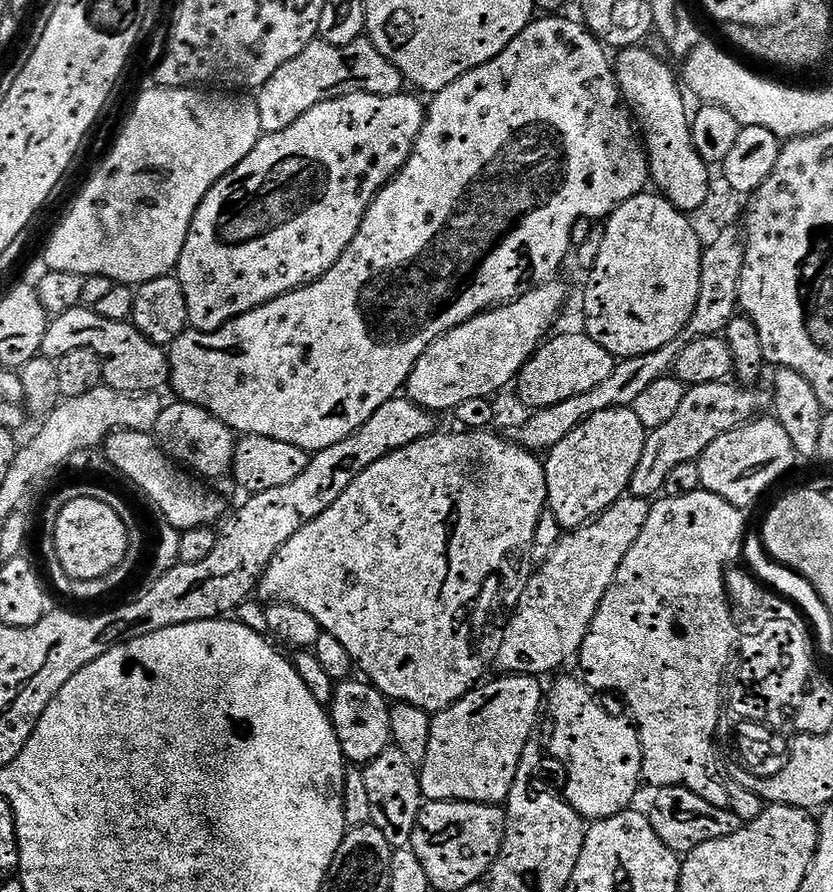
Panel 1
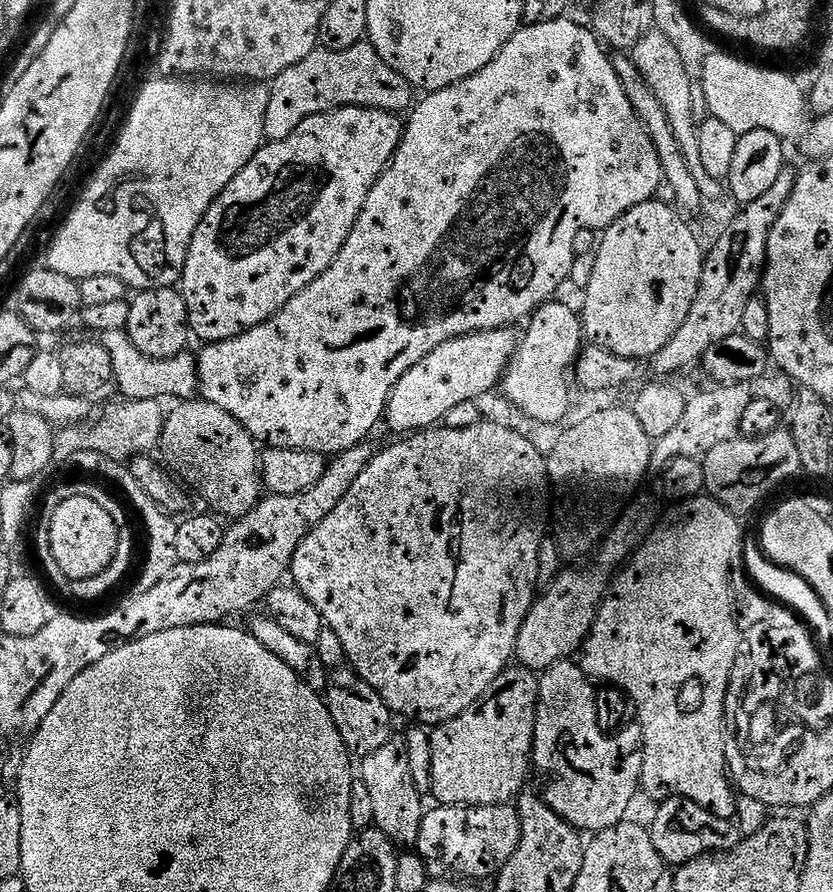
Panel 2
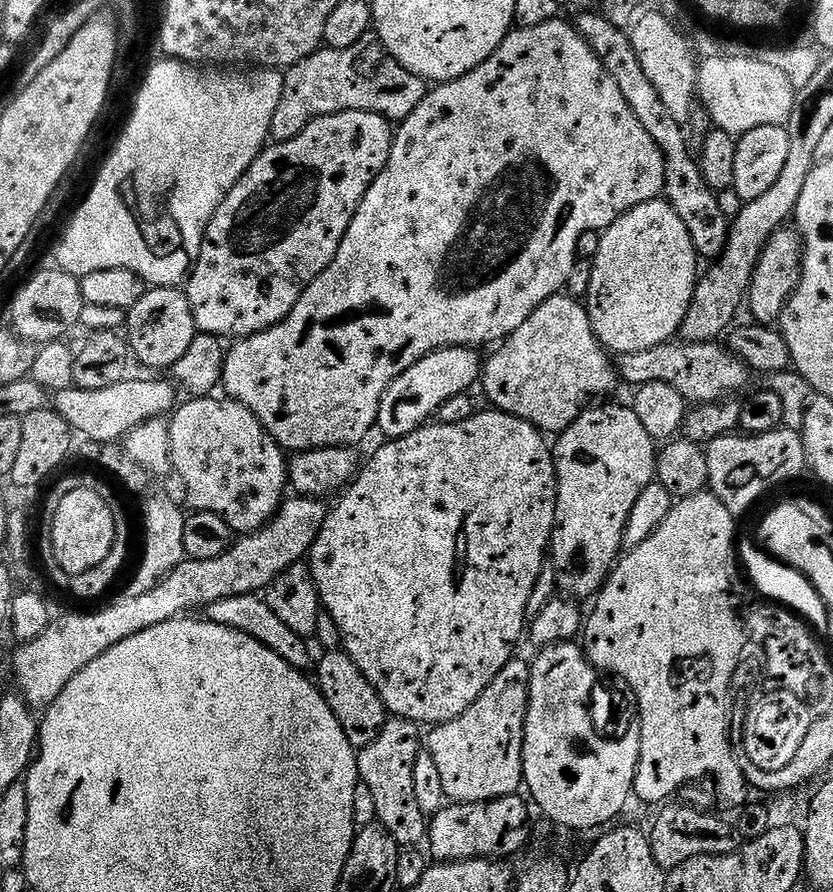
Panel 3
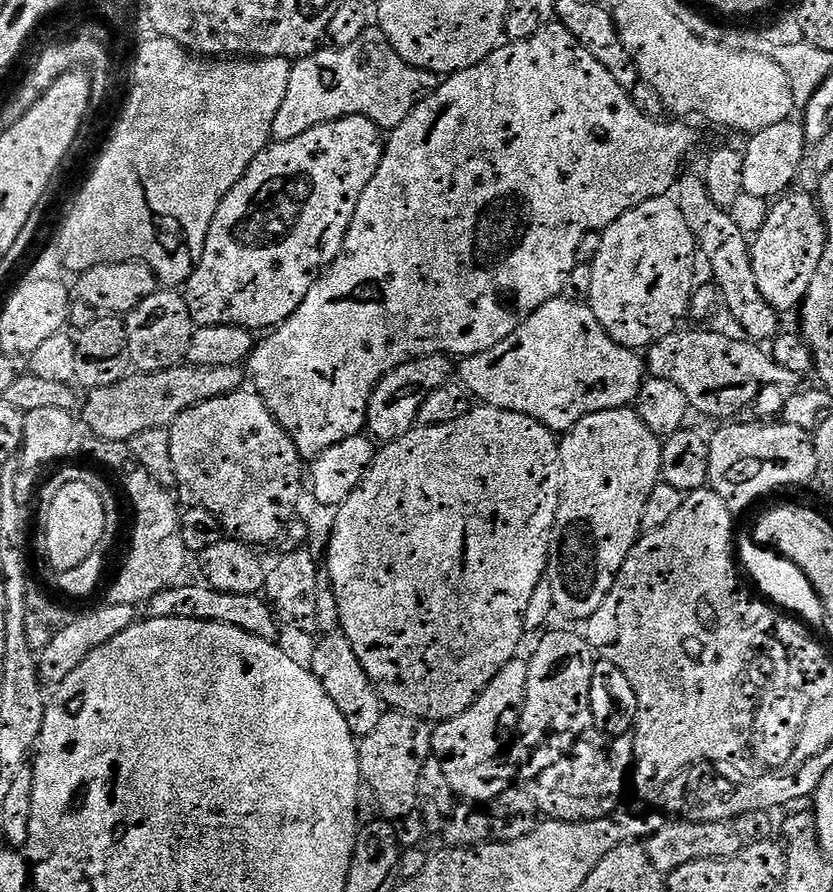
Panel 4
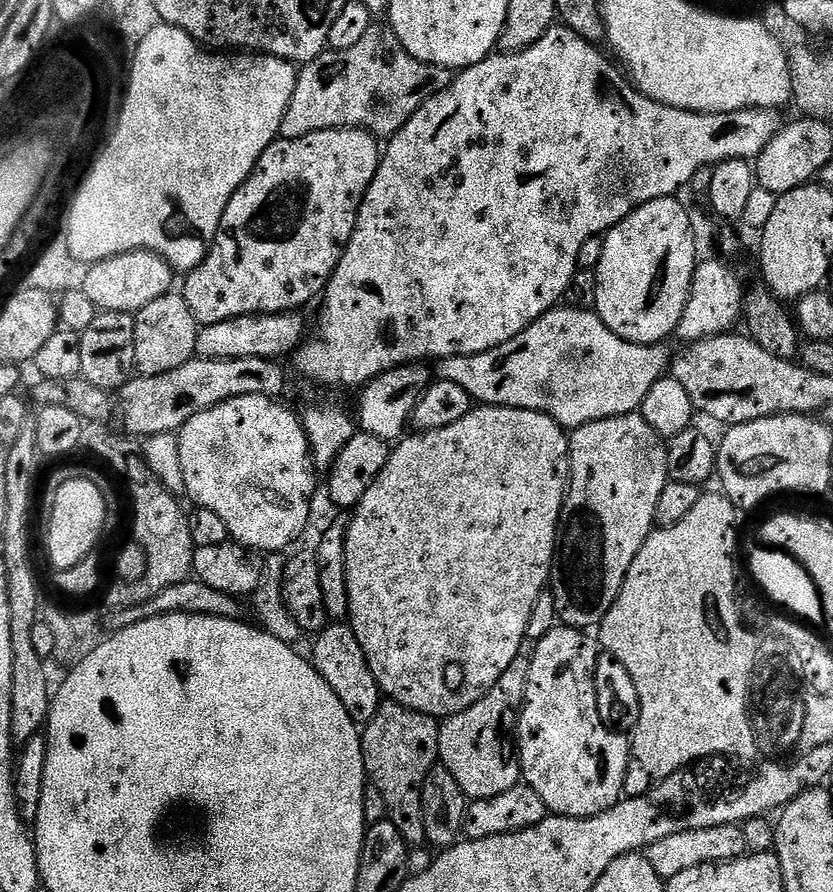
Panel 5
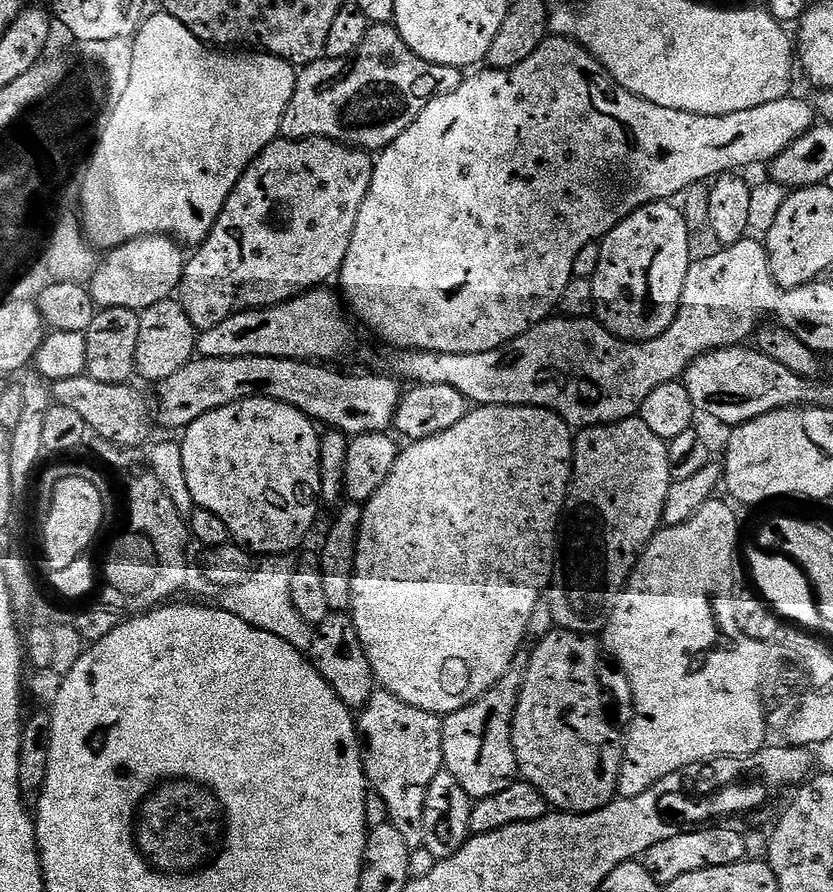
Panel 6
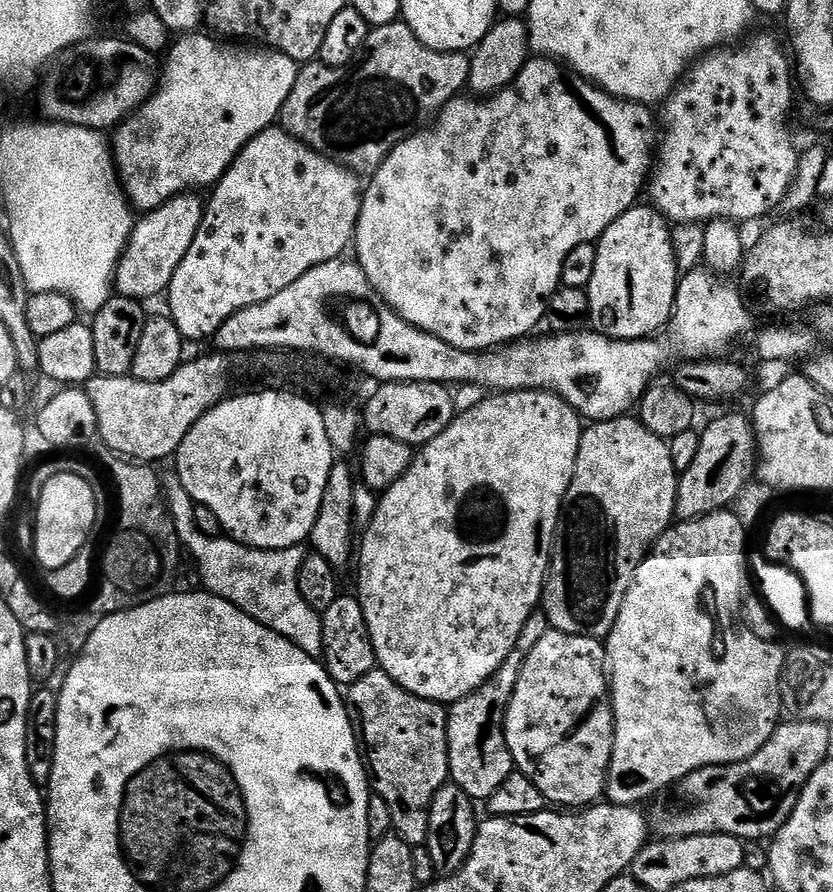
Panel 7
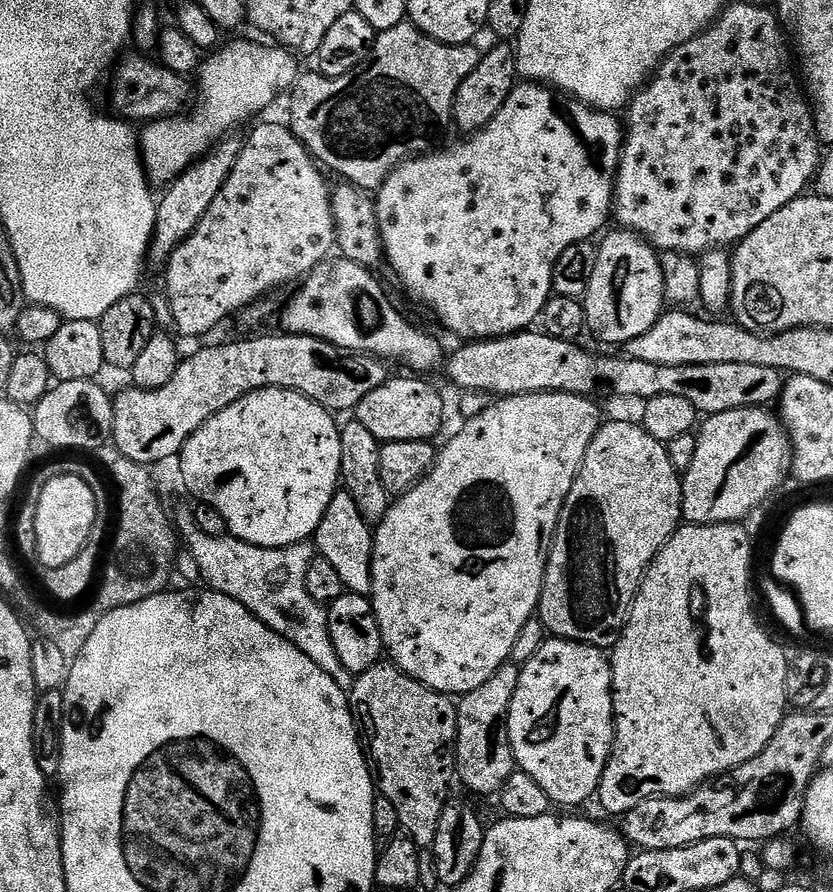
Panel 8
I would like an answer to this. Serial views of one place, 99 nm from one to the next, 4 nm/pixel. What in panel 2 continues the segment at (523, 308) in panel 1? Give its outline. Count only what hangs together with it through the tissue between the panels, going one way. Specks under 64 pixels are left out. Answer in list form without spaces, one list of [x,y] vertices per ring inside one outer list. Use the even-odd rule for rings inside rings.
[[[505,326],[502,328],[490,328],[485,332],[470,332],[464,336],[456,336],[453,340],[447,340],[438,345],[434,350],[430,350],[430,354],[426,354],[414,366],[410,366],[410,370],[406,370],[406,374],[402,374],[402,378],[398,378],[398,382],[392,387],[392,392],[388,396],[388,407],[384,410],[384,420],[389,424],[394,431],[400,432],[396,434],[411,434],[419,432],[423,429],[439,425],[443,421],[446,414],[450,414],[450,406],[458,406],[458,402],[466,402],[467,400],[477,400],[480,394],[495,389],[497,385],[503,381],[504,372],[508,368],[512,356],[516,353],[516,345],[518,343],[517,333],[512,333],[511,327]]]

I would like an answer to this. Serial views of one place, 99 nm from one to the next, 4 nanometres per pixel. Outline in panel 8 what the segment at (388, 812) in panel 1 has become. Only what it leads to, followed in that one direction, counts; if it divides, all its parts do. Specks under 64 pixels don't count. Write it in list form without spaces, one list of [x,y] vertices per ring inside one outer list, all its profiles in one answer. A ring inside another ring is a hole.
[[[391,662],[375,664],[370,670],[355,677],[350,689],[348,704],[352,708],[352,717],[356,723],[356,732],[360,736],[360,747],[368,760],[372,772],[372,783],[386,803],[392,807],[396,820],[407,839],[412,840],[419,849],[431,849],[434,834],[438,834],[438,818],[450,799],[448,787],[457,775],[456,771],[456,727],[458,726],[457,705],[453,697],[442,692],[430,690],[401,672]]]

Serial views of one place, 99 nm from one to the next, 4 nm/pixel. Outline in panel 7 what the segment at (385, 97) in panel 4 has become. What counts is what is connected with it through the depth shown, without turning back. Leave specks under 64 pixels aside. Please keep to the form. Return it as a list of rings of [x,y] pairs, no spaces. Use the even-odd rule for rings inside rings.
[[[403,22],[387,24],[386,26],[378,26],[372,28],[368,33],[364,47],[360,49],[359,56],[352,61],[346,68],[331,68],[319,62],[308,62],[303,65],[296,73],[296,81],[294,82],[294,90],[290,90],[290,98],[286,98],[286,102],[280,111],[279,123],[285,132],[288,132],[296,140],[300,140],[303,144],[307,144],[309,148],[315,148],[318,152],[323,152],[325,156],[335,160],[337,164],[343,164],[351,172],[357,174],[371,174],[378,170],[378,166],[382,166],[385,158],[392,153],[393,141],[399,142],[405,140],[406,137],[414,132],[421,131],[439,113],[444,105],[451,100],[457,99],[461,95],[460,91],[465,91],[468,75],[470,74],[471,59],[462,52],[435,52],[430,50],[422,42],[418,42],[418,38],[414,34],[414,30],[410,30],[410,26]],[[429,119],[429,120],[428,120]],[[428,120],[428,121],[427,121]],[[392,132],[392,140],[384,140]],[[365,172],[365,173],[364,173]]]

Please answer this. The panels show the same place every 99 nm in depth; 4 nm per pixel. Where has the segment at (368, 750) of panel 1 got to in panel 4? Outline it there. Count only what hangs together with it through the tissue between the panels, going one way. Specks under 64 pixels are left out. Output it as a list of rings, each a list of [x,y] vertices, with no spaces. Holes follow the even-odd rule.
[[[342,634],[328,636],[312,652],[310,671],[316,675],[318,682],[326,690],[326,694],[338,706],[342,718],[346,718],[346,726],[350,726],[353,736],[363,738],[378,726],[382,715],[380,693],[372,685],[372,679],[362,670],[354,650],[348,639]]]

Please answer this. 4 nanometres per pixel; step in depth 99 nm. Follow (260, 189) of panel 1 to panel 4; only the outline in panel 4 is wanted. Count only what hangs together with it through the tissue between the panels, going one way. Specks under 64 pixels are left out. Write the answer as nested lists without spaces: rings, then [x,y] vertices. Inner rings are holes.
[[[347,116],[329,124],[319,124],[306,130],[306,134],[298,134],[298,138],[290,138],[290,142],[272,142],[267,148],[262,149],[246,170],[244,177],[228,191],[226,198],[222,198],[222,202],[214,214],[214,222],[210,222],[210,230],[206,234],[206,246],[202,250],[199,260],[196,261],[192,277],[189,278],[187,284],[183,285],[182,295],[185,298],[186,306],[189,307],[192,323],[202,328],[232,326],[249,330],[257,330],[256,328],[272,330],[286,318],[290,318],[290,314],[294,314],[294,310],[298,310],[302,298],[306,298],[306,294],[310,294],[310,290],[321,272],[330,267],[344,249],[344,239],[350,222],[354,218],[358,198],[362,198],[362,190],[366,190],[366,186],[370,186],[370,178],[374,178],[383,156],[381,129],[377,128],[374,122],[367,120],[365,116]]]

